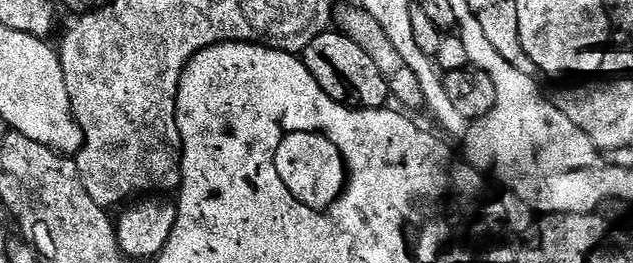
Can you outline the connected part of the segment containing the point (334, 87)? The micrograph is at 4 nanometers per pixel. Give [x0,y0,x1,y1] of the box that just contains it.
[303,29,390,109]

